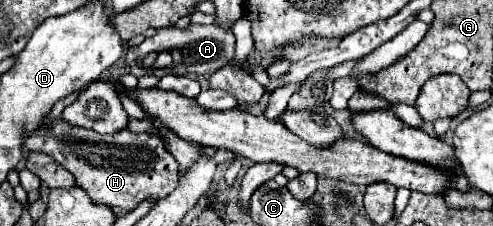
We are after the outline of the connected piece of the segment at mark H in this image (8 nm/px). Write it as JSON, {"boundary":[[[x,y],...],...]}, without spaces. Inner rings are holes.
{"boundary":[[[47,118],[41,124],[41,130],[27,138],[27,150],[45,152],[55,158],[65,170],[69,170],[77,186],[81,186],[95,204],[119,206],[123,210],[133,210],[143,198],[165,198],[177,186],[177,162],[167,152],[165,142],[155,134],[135,134],[131,130],[121,130],[115,134],[97,134],[87,128],[81,132],[75,126],[63,124],[57,120],[53,128],[45,128]]]}

